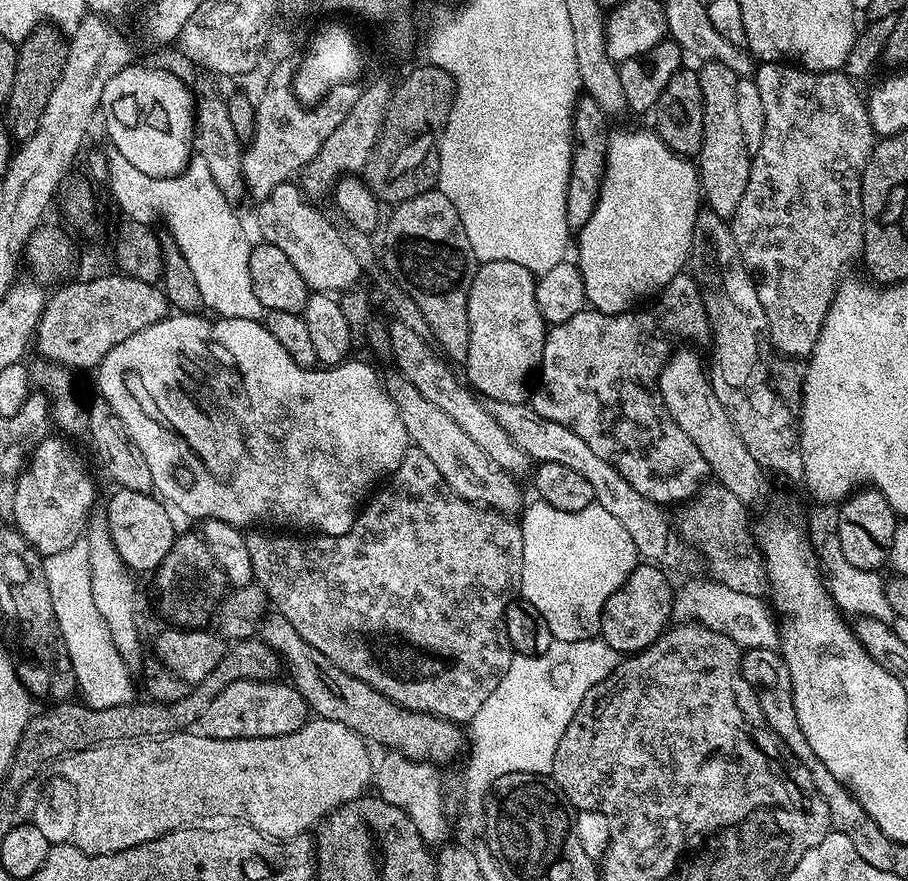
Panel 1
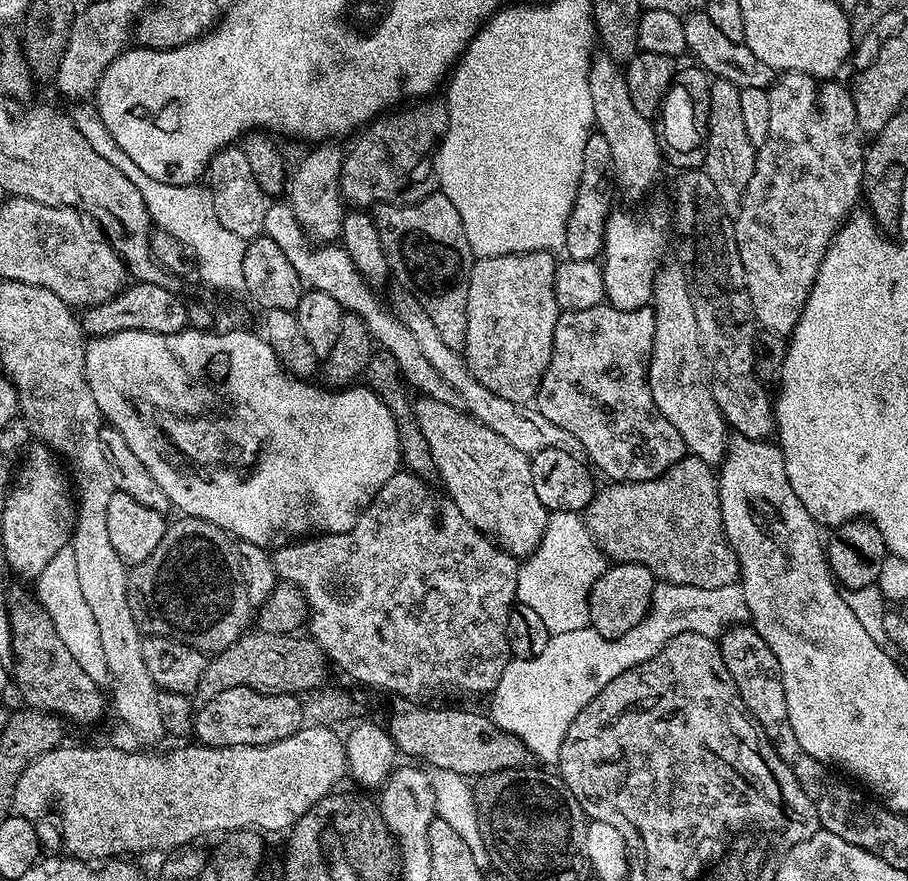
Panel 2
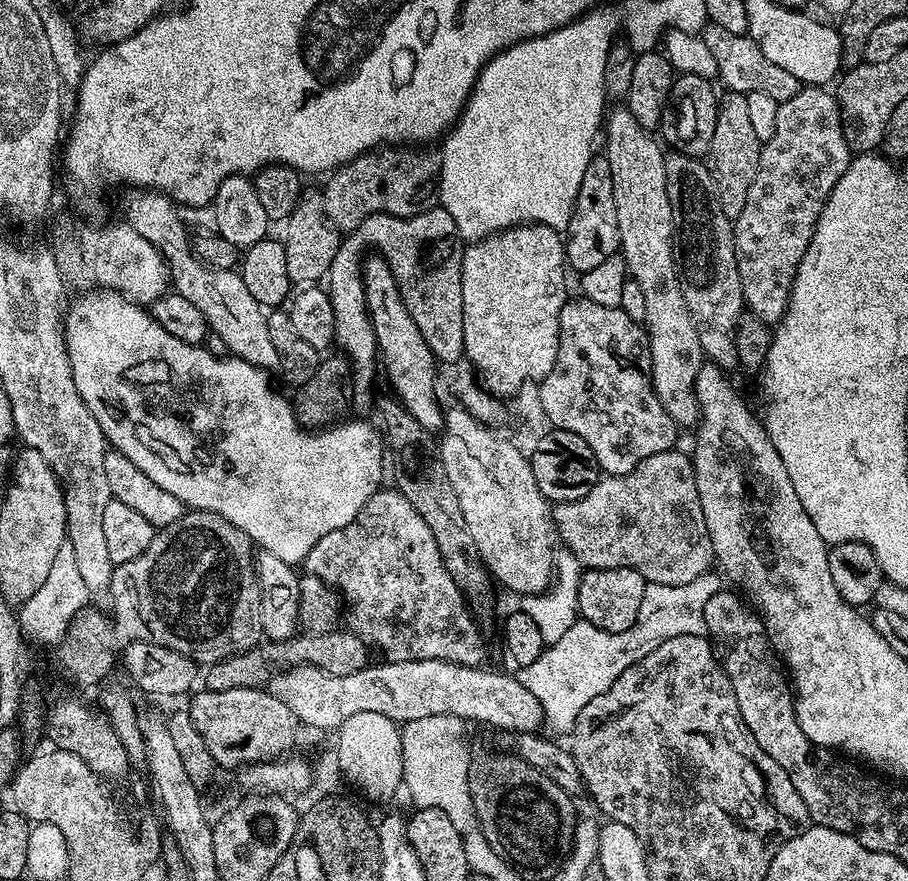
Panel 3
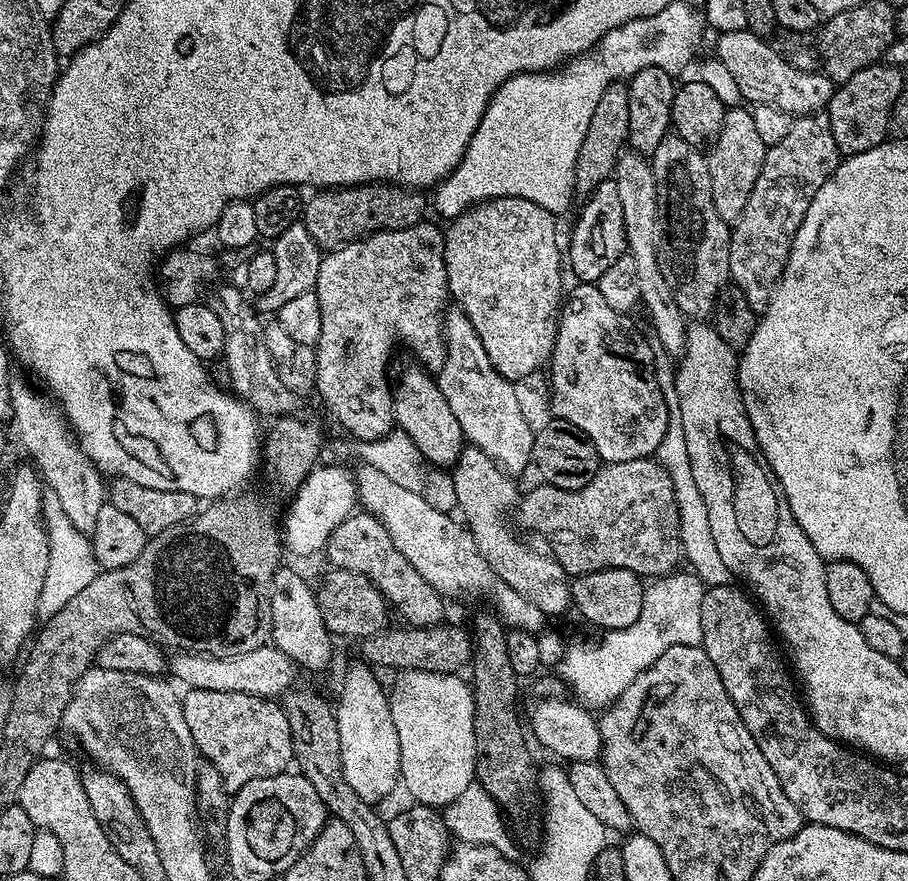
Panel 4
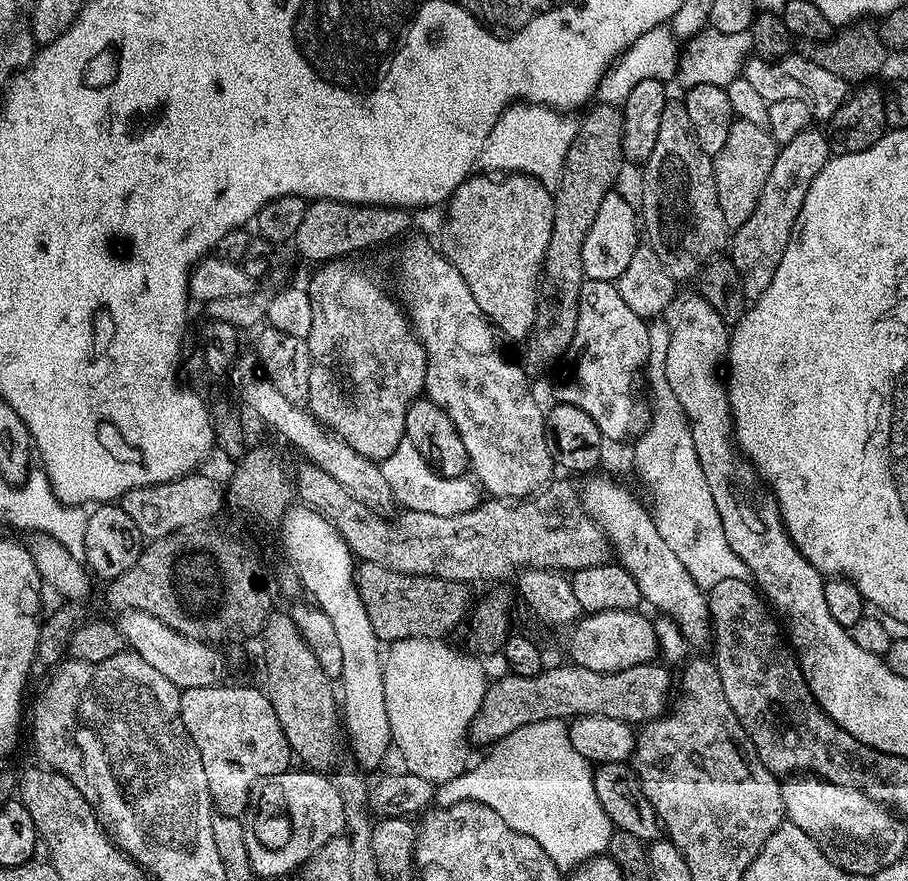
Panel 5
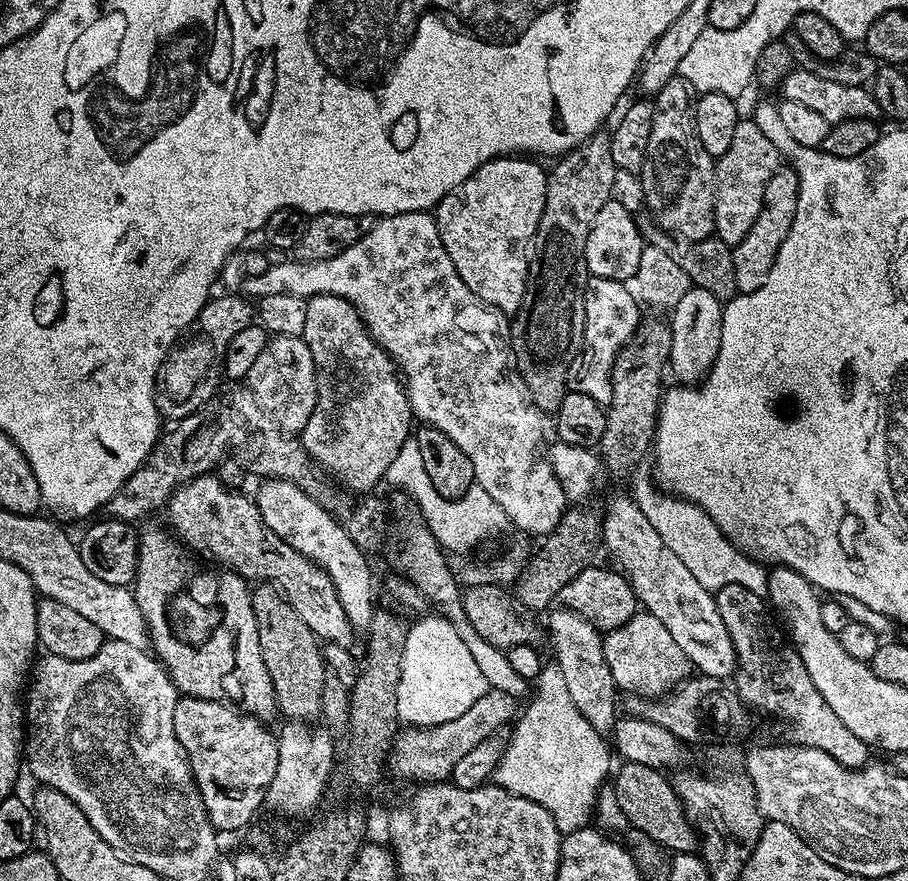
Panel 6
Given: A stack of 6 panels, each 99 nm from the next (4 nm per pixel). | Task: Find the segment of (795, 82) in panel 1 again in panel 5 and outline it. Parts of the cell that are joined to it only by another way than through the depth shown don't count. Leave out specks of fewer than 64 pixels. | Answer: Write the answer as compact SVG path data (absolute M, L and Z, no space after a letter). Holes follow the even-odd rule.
M812 126L790 138L790 142L779 145L754 212L730 236L730 259L749 301L757 300L766 286L770 286L770 278L774 278L774 270L778 270L778 262L782 262L782 254L786 254L786 246L796 231L806 190L810 190L810 182L814 182L829 158L827 135L823 131L815 132Z

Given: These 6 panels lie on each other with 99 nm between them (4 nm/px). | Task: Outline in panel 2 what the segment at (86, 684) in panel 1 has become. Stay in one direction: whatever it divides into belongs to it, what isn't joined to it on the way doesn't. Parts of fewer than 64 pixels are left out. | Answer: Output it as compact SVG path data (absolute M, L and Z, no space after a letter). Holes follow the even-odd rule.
M71 546L58 550L54 558L50 558L50 566L46 566L43 576L37 576L34 581L34 595L40 605L50 614L50 622L54 622L62 643L70 649L70 655L82 666L82 671L101 686L109 683L106 654L102 651L102 638L98 634L98 622L94 622L94 614L90 606L86 606L86 597L82 589L74 564L74 550Z

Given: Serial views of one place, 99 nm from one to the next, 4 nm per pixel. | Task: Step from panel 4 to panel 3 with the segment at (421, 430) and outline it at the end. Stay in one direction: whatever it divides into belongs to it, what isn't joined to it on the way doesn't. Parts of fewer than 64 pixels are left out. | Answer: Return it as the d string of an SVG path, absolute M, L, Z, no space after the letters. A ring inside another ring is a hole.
M368 254L363 257L364 303L368 305L368 320L376 335L376 347L382 361L382 372L388 375L392 383L391 391L396 399L410 410L410 414L426 430L436 434L444 427L445 409L440 408L440 400L436 397L436 367L438 361L430 350L426 338L422 338L422 330L414 322L410 310L406 310L404 299L396 276L390 266L379 254Z

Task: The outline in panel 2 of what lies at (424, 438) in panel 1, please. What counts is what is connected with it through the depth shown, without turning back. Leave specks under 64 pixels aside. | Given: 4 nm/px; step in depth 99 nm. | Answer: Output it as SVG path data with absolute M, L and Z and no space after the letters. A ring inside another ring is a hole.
M420 396L415 401L414 411L422 434L426 434L426 446L430 446L438 480L444 483L443 491L447 499L456 503L462 518L466 518L466 522L474 525L479 532L492 537L499 547L512 556L517 558L531 556L532 551L540 544L550 515L548 509L542 506L542 502L538 502L538 494L534 494L531 459L522 450L514 450L514 446L510 446L506 438L498 438L494 430L472 419L467 411L446 406L446 402L438 402L429 396Z

